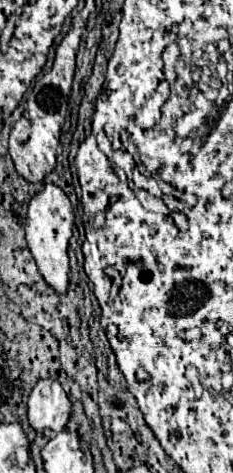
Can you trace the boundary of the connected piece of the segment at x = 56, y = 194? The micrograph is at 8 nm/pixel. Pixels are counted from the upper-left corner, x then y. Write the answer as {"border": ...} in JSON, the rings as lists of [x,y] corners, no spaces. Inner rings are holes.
{"border":[[[47,183],[43,187],[43,191],[39,191],[29,203],[27,223],[25,223],[29,249],[35,257],[39,273],[43,275],[47,285],[51,285],[61,295],[65,295],[67,289],[69,289],[69,255],[67,255],[67,247],[69,247],[69,239],[73,235],[73,221],[75,221],[75,217],[73,217],[71,201],[53,183]]]}

